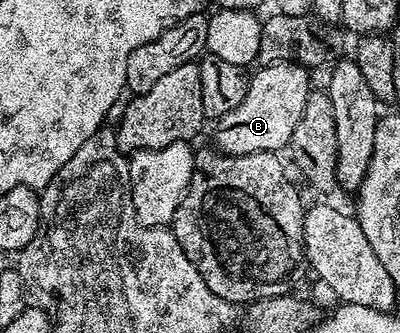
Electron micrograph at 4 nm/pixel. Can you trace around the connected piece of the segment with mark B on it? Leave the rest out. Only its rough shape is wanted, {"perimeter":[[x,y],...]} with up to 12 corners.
{"perimeter":[[266,64],[216,121],[226,156],[292,141],[310,69]]}

